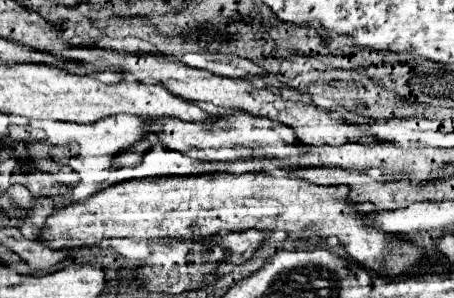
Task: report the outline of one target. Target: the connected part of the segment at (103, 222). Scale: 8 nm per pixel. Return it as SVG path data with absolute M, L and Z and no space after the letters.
M264 171L243 175L202 175L176 177L168 181L122 181L92 197L56 209L40 229L38 239L50 249L78 249L98 245L102 239L128 237L144 239L190 239L212 237L230 231L286 231L302 239L336 235L352 259L370 271L384 275L402 275L422 261L422 251L396 235L366 227L362 215L348 203L346 185L322 187L296 177L274 177Z

